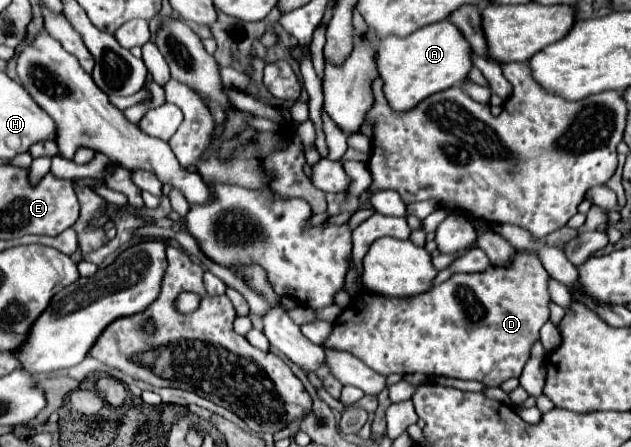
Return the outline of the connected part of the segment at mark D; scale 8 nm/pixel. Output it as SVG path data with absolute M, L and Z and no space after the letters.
M373 214L369 220L361 222L355 230L353 230L353 262L355 262L355 270L357 270L357 284L361 286L361 292L351 300L351 304L339 314L339 318L335 320L333 324L333 332L331 336L325 340L323 348L329 348L329 350L341 350L341 352L351 352L353 356L357 356L359 360L363 360L369 368L373 368L375 372L383 374L383 376L389 376L393 372L397 374L425 374L425 376L449 376L449 378L461 378L461 380L477 380L477 382L483 382L487 386L499 386L501 382L509 380L509 378L519 378L521 376L521 370L525 366L525 362L529 360L529 354L531 354L531 348L533 344L539 340L539 330L541 326L549 320L549 304L551 304L551 296L549 296L549 272L543 268L543 264L539 264L539 258L533 256L533 254L527 254L527 252L517 252L517 260L513 260L511 266L503 268L503 266L489 266L485 272L479 272L479 274L455 274L451 276L447 282L435 286L435 290L429 290L421 296L415 296L415 298L391 298L391 296L383 296L383 294L375 294L375 292L369 292L363 284L361 284L361 272L363 272L363 256L367 254L371 242L383 238L383 236L393 236L393 238L409 238L411 234L411 228L407 226L407 220L405 218L395 218L395 216L385 216L385 214Z

